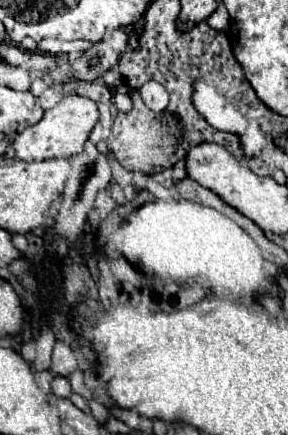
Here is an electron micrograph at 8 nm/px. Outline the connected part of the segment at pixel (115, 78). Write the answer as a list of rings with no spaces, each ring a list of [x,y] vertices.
[[[108,71],[108,73],[102,77],[102,81],[104,81],[104,85],[106,85],[112,93],[122,93],[122,95],[130,93],[128,85],[124,83],[124,79],[122,79],[118,73],[114,73],[114,71]]]

